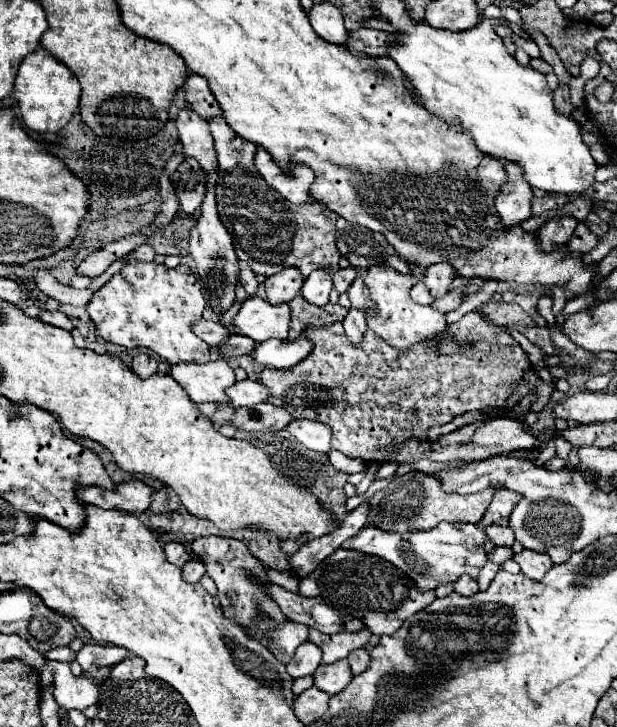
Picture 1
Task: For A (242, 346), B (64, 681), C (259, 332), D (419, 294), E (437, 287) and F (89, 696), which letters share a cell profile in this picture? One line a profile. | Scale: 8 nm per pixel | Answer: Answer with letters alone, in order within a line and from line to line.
A
B F
C
D
E

